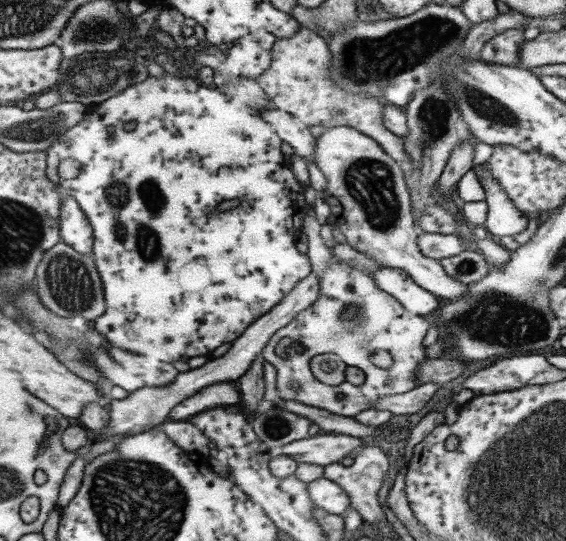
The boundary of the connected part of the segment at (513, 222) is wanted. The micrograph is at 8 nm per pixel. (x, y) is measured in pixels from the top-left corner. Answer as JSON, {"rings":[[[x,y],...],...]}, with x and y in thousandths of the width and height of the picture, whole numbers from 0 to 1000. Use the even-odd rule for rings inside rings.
{"rings":[[[852,303],[836,307],[836,318],[855,348],[859,373],[859,405],[853,410],[855,425],[871,442],[883,436],[913,433],[929,421],[931,403],[901,373],[899,364],[883,349],[869,322],[862,322]]]}

